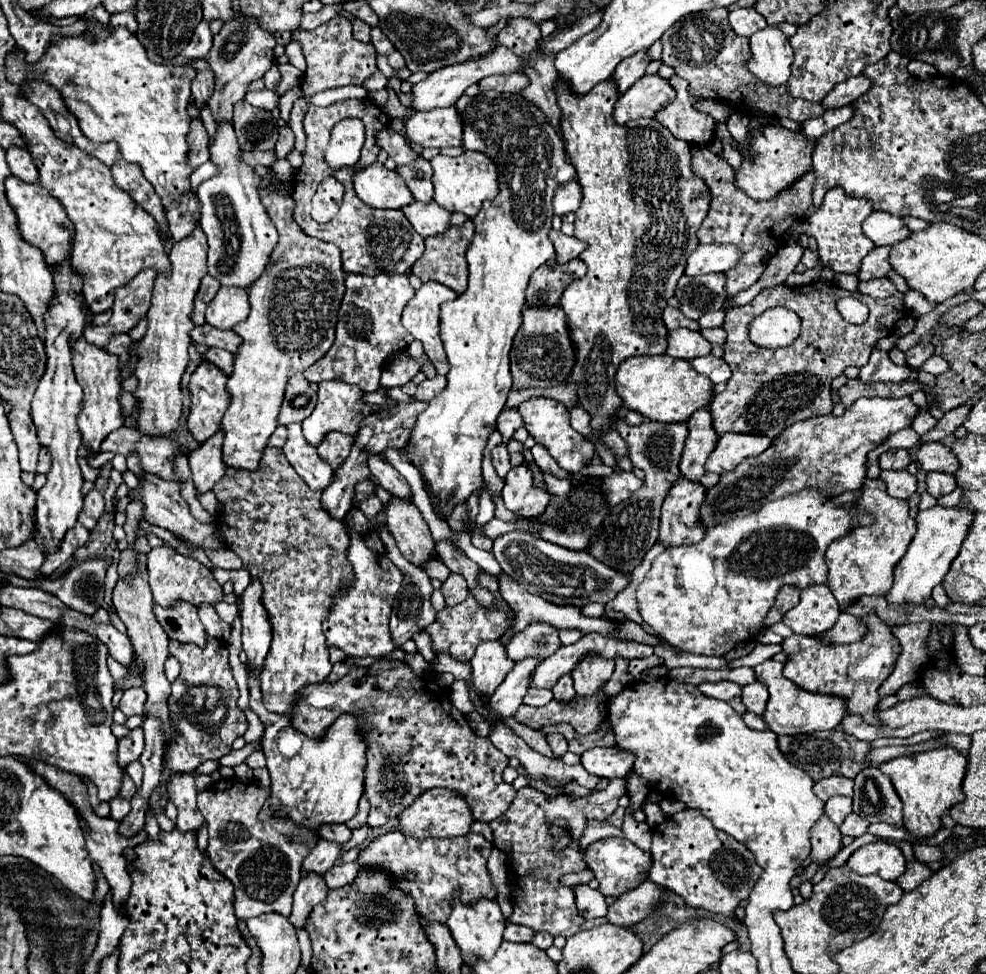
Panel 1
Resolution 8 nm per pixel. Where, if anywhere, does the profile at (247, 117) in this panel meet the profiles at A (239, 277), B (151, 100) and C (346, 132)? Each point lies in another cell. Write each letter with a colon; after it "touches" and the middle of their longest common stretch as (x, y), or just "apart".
A: touches (237, 136)
B: apart
C: apart

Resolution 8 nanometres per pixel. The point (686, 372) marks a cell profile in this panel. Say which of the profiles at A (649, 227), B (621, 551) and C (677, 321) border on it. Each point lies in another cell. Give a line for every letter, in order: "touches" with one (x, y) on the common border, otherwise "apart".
A: touches (623, 362)
B: touches (664, 422)
C: apart

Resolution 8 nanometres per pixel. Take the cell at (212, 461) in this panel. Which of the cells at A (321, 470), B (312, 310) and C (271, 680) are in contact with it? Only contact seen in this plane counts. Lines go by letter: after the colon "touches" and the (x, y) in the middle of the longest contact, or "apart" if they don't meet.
A: apart
B: touches (222, 451)
C: touches (219, 480)

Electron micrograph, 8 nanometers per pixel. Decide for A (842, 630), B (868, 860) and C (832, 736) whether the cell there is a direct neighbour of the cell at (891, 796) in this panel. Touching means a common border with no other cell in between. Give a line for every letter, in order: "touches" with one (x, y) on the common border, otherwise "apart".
A: apart
B: apart
C: touches (862, 770)

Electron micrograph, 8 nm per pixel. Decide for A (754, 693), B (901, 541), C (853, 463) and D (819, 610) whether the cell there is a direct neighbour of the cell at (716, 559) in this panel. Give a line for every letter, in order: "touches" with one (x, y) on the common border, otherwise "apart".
A: apart
B: touches (846, 534)
C: touches (771, 500)
D: touches (813, 585)

